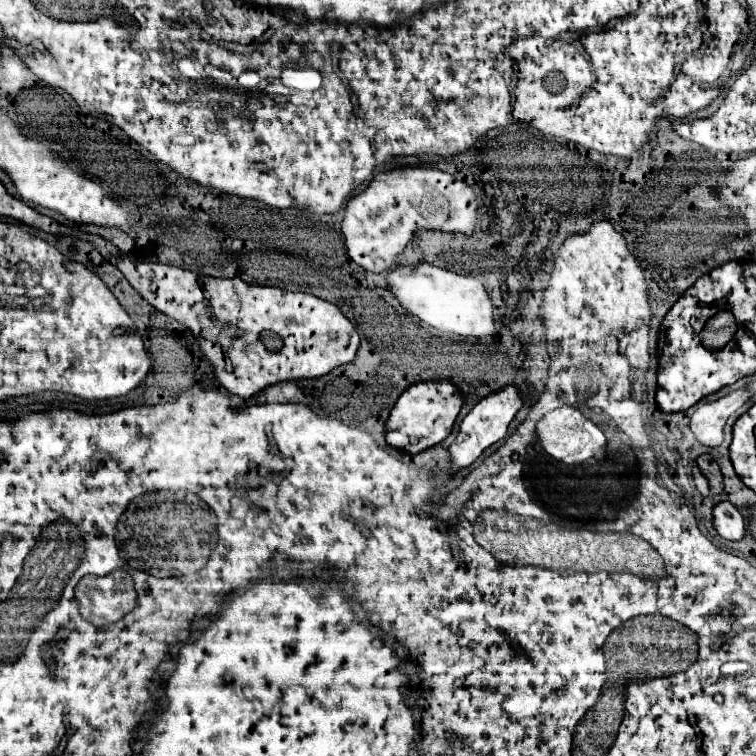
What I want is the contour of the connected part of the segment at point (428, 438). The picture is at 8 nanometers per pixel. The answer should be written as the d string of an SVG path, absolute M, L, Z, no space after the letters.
M447 380L441 382L417 382L409 386L397 400L391 416L387 420L387 444L393 448L405 450L409 454L417 454L425 448L431 448L447 438L453 428L457 414L463 408L463 394L459 388Z

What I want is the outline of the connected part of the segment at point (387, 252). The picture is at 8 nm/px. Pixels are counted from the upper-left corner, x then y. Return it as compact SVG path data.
M403 168L403 170L377 174L361 194L351 198L347 204L341 230L343 230L345 246L351 260L366 271L381 274L391 268L395 256L403 252L403 248L407 246L415 230L427 228L427 230L473 234L477 222L479 222L479 202L473 188L467 186L463 180L455 180L451 174L433 170L433 168Z

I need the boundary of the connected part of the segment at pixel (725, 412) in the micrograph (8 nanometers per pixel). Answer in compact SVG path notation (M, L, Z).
M735 390L719 400L699 406L691 416L691 430L697 436L697 440L709 448L715 448L717 444L721 444L723 426L727 418L745 402L747 402L745 398L743 400L739 398L739 390Z

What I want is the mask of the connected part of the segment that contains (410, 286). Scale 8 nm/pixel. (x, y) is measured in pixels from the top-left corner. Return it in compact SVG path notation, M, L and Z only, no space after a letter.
M423 262L417 266L403 266L389 272L387 282L401 306L405 306L413 316L437 330L469 338L485 338L497 332L493 318L495 306L491 302L491 294L473 276L461 276L451 270Z

